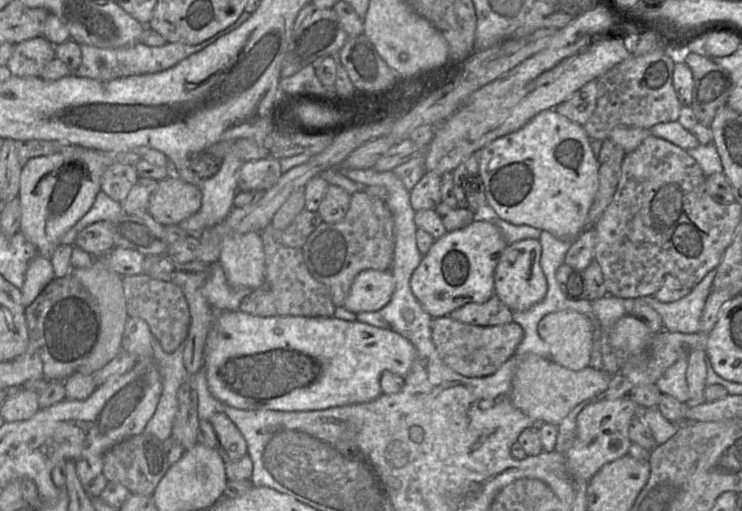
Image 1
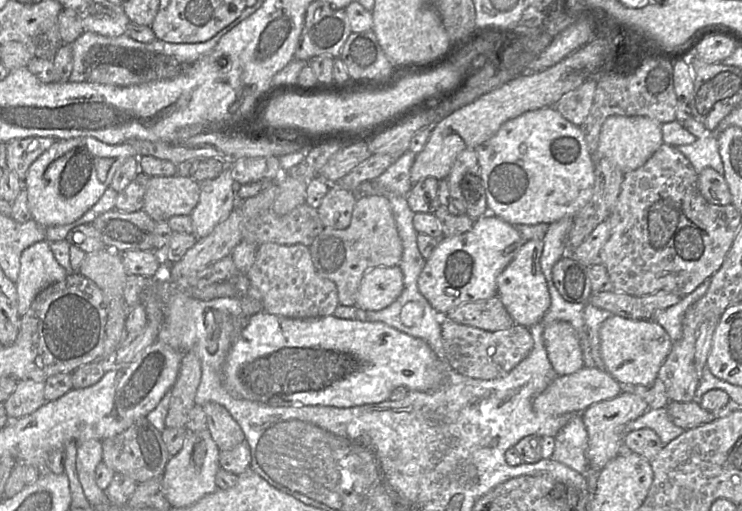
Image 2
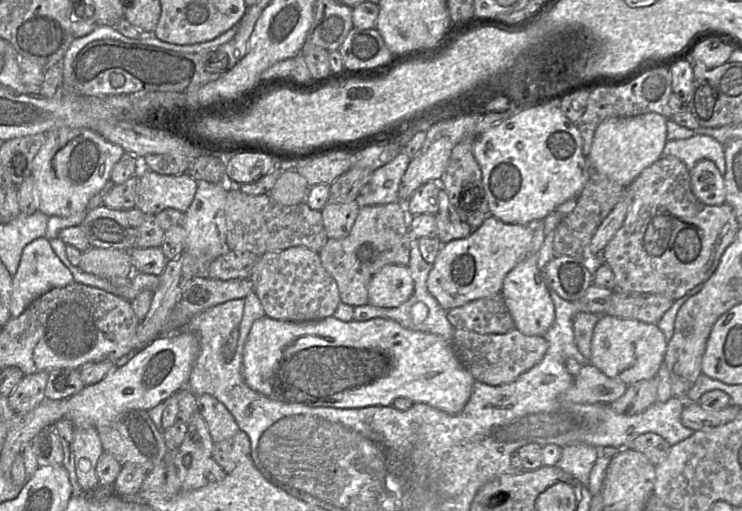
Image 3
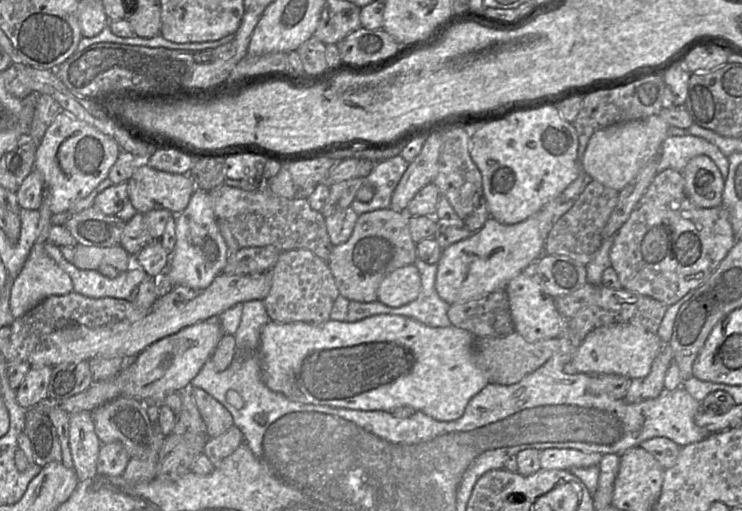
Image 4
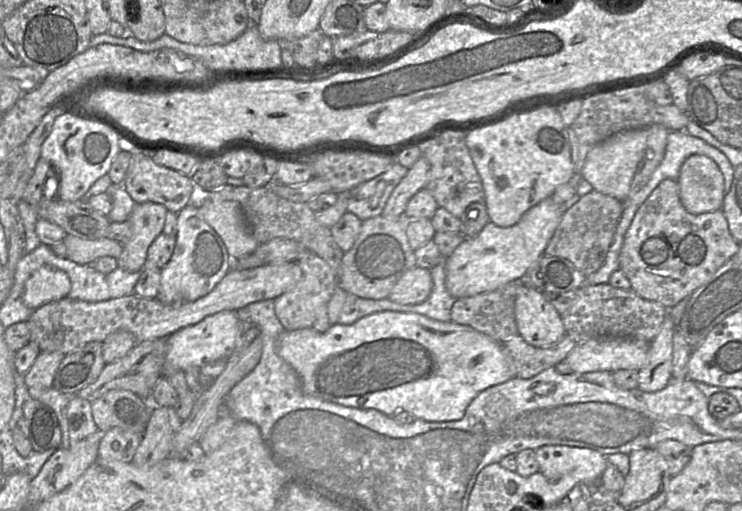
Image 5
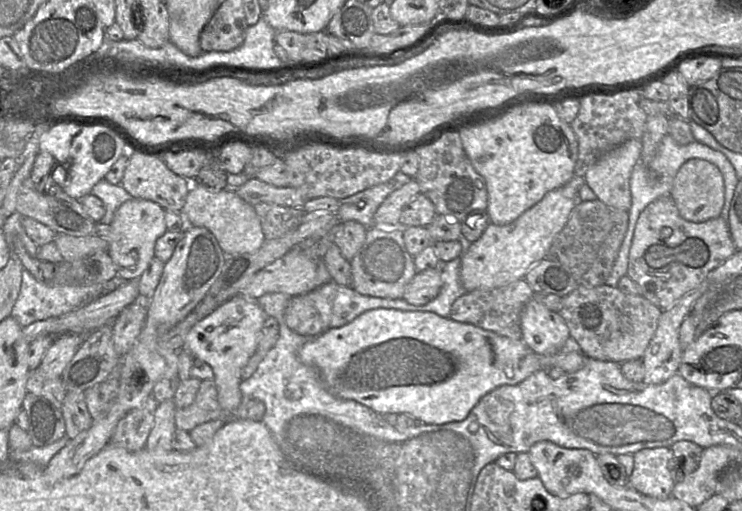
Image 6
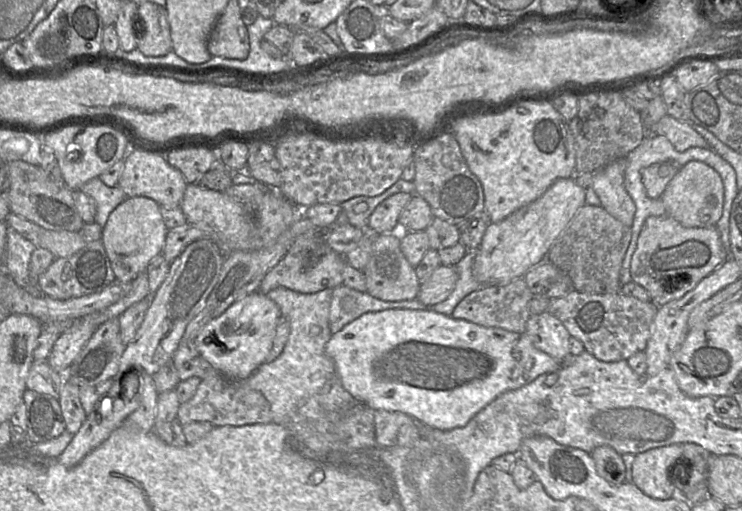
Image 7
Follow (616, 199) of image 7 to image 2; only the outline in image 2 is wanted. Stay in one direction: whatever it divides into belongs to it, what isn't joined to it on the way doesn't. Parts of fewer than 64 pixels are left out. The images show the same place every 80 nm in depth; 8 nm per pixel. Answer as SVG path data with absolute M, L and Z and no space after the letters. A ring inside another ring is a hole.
M610 116L600 131L597 156L613 162L623 174L643 166L664 143L662 123L644 116Z

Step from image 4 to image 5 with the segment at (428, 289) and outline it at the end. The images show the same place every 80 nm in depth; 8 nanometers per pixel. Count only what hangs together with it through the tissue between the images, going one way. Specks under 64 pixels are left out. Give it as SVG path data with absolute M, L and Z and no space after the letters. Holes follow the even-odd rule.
M445 261L430 269L433 287L429 297L422 303L408 305L407 310L390 310L392 312L419 314L430 319L449 322L451 321L451 309L457 299L452 297L445 285L446 268Z

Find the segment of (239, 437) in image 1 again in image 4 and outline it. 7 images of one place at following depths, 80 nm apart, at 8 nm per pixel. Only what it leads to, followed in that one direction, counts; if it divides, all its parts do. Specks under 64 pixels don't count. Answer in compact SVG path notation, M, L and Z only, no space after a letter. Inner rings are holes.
M191 385L190 391L206 425L209 438L223 434L234 425L231 413L212 395Z

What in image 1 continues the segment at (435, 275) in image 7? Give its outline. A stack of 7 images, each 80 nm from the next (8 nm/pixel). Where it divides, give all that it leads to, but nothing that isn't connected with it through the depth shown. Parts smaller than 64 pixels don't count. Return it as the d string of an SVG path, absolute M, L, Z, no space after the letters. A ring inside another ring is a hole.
M365 269L354 278L343 307L355 313L377 311L391 300L394 290L391 270Z

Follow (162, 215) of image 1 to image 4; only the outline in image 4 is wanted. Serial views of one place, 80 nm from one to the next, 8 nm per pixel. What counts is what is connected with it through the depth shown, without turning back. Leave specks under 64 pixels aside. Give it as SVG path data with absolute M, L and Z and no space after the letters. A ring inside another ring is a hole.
M138 164L128 182L128 196L140 213L167 209L179 215L187 207L196 185L188 174L171 174Z

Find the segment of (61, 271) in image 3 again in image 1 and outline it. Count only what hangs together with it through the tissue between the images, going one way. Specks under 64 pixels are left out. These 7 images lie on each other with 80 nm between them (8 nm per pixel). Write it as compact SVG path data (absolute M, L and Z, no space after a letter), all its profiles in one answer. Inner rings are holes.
M40 254L34 256L28 263L20 289L24 307L27 308L53 279L55 276L51 259Z

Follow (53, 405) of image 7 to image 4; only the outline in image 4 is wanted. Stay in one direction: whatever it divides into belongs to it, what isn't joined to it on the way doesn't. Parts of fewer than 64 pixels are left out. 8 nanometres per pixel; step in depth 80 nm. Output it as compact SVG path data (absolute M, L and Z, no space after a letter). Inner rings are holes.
M47 412L27 414L24 432L30 439L36 464L44 467L50 462L62 461L60 439Z

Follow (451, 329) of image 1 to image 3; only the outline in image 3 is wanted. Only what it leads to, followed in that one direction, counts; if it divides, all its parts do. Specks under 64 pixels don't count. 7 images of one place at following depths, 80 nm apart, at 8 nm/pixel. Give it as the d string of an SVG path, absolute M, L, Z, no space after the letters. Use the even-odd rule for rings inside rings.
M517 328L505 334L480 334L471 330L455 329L451 344L460 363L475 381L492 386L513 382L538 364L548 349L548 342L543 336L528 336Z

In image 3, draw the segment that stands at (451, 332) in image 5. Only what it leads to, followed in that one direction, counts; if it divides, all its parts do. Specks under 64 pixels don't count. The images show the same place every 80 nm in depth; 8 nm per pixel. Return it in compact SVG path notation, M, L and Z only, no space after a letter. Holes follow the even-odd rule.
M264 316L253 322L243 350L243 378L245 383L254 391L264 396L283 403L296 403L313 407L333 408L364 408L369 406L391 406L398 397L409 398L413 403L424 403L448 414L459 413L468 402L475 379L462 366L457 358L450 341L439 335L414 331L402 327L390 319L374 318L367 321L344 322L333 316L318 321L291 322L275 320Z

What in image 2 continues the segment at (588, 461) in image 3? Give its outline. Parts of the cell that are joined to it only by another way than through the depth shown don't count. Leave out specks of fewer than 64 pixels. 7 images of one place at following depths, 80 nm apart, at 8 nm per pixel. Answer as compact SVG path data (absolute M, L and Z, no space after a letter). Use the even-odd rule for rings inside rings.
M574 415L555 436L552 458L586 476L588 434L580 415Z

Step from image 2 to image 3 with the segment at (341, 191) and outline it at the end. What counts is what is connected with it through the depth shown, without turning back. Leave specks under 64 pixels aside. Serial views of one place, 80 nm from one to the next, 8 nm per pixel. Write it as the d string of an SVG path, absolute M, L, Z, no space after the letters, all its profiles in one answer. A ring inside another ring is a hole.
M356 201L348 203L328 202L321 210L328 239L342 239L349 235L359 213Z

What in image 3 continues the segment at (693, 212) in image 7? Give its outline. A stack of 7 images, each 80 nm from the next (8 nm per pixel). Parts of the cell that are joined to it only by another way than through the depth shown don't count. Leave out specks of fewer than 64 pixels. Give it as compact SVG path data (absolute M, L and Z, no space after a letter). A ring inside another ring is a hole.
M699 160L690 171L690 180L695 197L702 203L720 206L726 202L724 177L711 160Z

